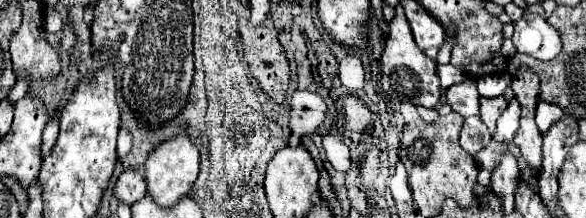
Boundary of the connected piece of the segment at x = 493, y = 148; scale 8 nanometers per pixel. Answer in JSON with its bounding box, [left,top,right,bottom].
[475,141,521,171]

